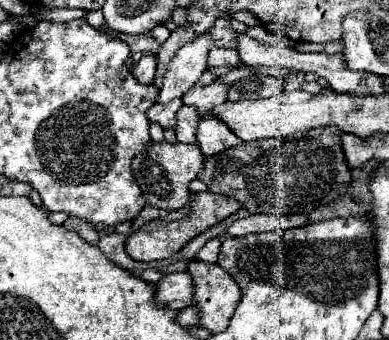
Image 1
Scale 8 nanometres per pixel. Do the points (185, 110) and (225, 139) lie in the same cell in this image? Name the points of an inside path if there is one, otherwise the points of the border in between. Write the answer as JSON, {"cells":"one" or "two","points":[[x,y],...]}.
{"cells":"two","points":[[198,145],[198,139],[196,134],[198,131],[198,124],[200,123],[201,119]]}

